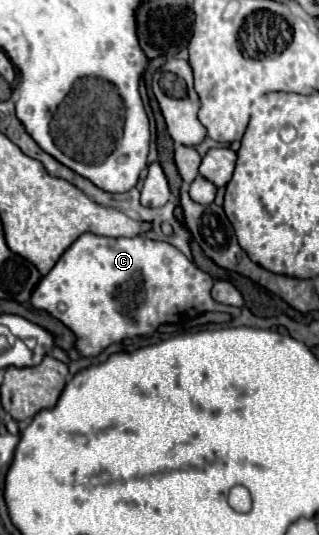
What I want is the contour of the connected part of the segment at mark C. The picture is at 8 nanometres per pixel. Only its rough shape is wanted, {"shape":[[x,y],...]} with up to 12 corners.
{"shape":[[82,234],[32,306],[80,356],[202,312],[214,280],[168,242]]}

